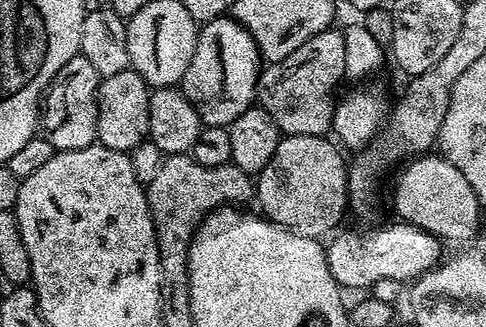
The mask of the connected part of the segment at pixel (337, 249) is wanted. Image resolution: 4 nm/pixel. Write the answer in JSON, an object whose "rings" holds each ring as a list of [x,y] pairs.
{"rings":[[[392,223],[386,228],[369,232],[366,236],[360,236],[357,232],[338,231],[332,237],[334,240],[328,241],[325,250],[327,266],[331,270],[335,282],[340,284],[342,289],[365,288],[365,290],[369,290],[372,289],[375,282],[380,282],[382,278],[412,282],[424,272],[431,271],[441,263],[443,259],[442,241],[431,235],[430,232],[416,228],[413,224]]]}

